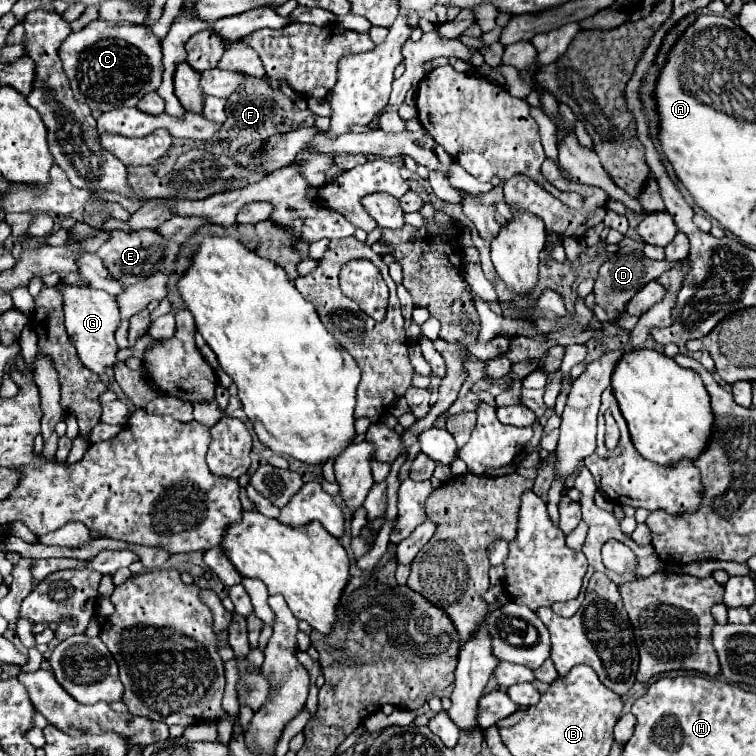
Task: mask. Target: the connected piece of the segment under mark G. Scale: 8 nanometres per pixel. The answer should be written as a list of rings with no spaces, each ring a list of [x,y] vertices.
[[[62,285],[60,291],[64,293],[66,333],[72,339],[82,365],[92,369],[96,375],[104,375],[106,367],[114,367],[118,363],[116,353],[120,347],[116,345],[114,333],[120,327],[120,311],[116,307],[116,301],[110,295],[106,295],[104,291],[92,289],[88,285],[82,285],[82,287]]]

